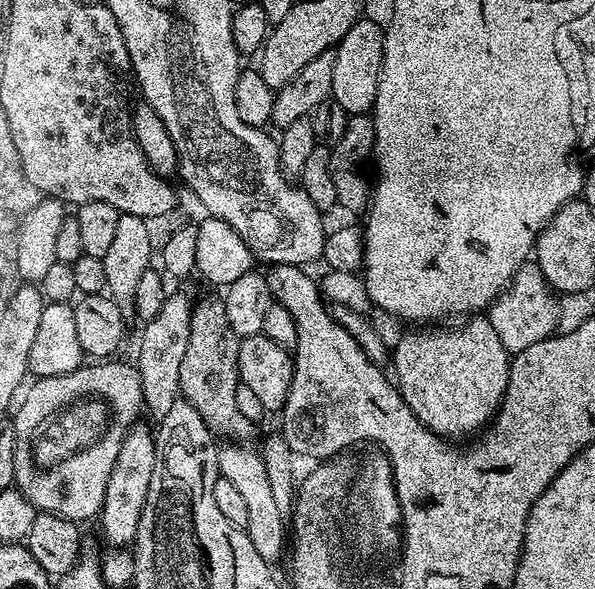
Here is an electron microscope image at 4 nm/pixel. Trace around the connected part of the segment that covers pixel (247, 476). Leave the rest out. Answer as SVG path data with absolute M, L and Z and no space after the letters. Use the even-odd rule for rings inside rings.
M235 442L225 443L218 451L218 466L220 475L226 478L238 490L246 505L246 529L250 542L254 542L254 550L262 554L262 558L269 566L275 565L275 560L286 552L286 516L278 510L274 500L270 481L267 478L266 467L259 451ZM284 552L284 553L283 553Z

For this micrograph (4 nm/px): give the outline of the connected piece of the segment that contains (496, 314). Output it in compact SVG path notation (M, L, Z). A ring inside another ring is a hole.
M527 260L517 270L511 283L489 305L486 319L491 322L494 334L502 341L502 346L511 355L516 355L534 342L548 339L559 329L562 306L559 297L545 282L540 265Z

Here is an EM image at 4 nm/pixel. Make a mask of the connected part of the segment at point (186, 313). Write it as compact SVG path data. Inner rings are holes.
M184 290L174 293L171 291L165 297L162 310L145 323L145 329L140 336L136 367L141 376L145 409L156 422L166 418L167 411L180 396L181 366L190 338L193 300L194 296Z

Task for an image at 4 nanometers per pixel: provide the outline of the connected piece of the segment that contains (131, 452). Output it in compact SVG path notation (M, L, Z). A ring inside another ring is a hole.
M133 423L124 435L122 450L118 450L116 465L110 470L110 482L106 482L104 505L100 508L98 523L112 546L128 546L135 541L138 518L142 518L142 506L146 506L146 494L150 490L150 474L154 474L156 437L140 423Z

